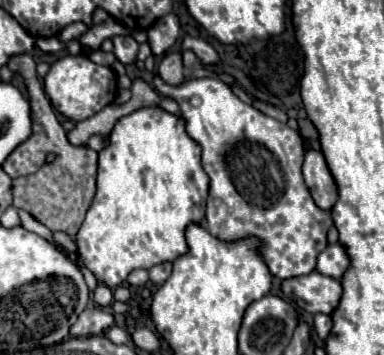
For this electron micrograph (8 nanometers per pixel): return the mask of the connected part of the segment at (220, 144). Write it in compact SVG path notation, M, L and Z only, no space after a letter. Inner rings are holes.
M155 74L153 84L163 96L171 96L177 100L181 116L187 122L187 134L203 148L201 166L211 178L205 218L205 228L209 230L209 234L223 242L235 242L251 236L259 238L259 256L267 264L269 272L281 280L313 272L319 252L327 246L327 230L333 222L327 210L317 208L303 182L301 164L305 150L299 132L245 104L231 92L225 82L217 78L195 78L183 82L181 86L169 86L159 74Z

